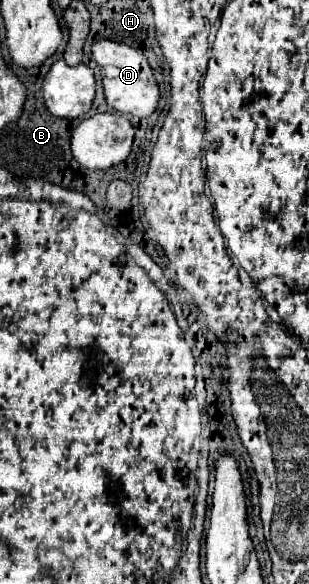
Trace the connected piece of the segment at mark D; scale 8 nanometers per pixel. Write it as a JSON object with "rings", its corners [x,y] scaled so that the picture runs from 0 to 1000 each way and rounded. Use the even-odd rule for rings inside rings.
{"rings":[[[314,68],[301,79],[301,99],[333,116],[333,151],[340,151],[340,171],[353,185],[437,202],[476,202],[508,188],[515,147],[456,86],[359,68]]]}

